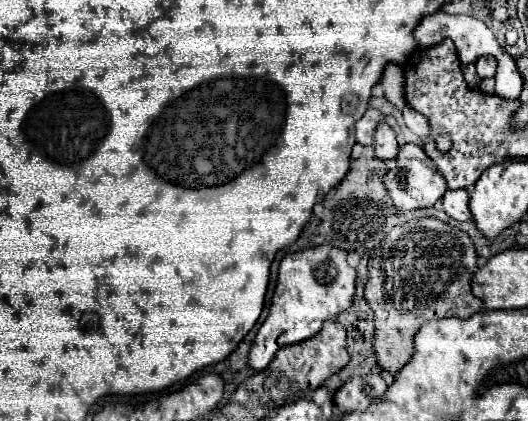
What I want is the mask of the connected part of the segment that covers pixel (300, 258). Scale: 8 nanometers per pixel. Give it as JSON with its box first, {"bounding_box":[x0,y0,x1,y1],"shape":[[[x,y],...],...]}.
{"bounding_box":[249,244,357,370],"shape":[[[321,244],[287,254],[281,260],[279,280],[275,294],[271,298],[269,316],[261,324],[249,352],[249,364],[255,370],[267,368],[277,348],[287,344],[297,344],[315,336],[325,320],[331,320],[339,312],[353,306],[355,302],[353,298],[357,290],[357,270],[347,264],[347,254],[349,252],[343,252],[341,248],[331,248]]]}

